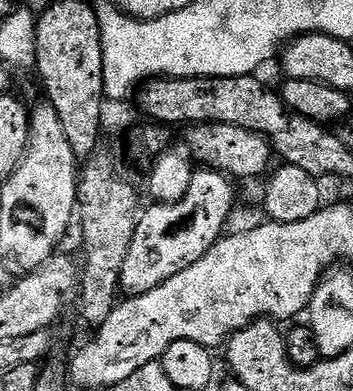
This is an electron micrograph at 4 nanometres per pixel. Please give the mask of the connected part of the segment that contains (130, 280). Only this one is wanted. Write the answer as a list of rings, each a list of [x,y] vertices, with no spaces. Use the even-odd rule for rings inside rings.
[[[196,170],[192,173],[190,190],[186,190],[178,202],[149,203],[149,208],[139,213],[130,254],[126,254],[126,262],[122,262],[121,289],[129,297],[141,296],[154,290],[154,286],[162,286],[174,278],[174,274],[186,270],[186,266],[194,266],[194,262],[225,235],[224,227],[236,204],[236,192],[232,187],[233,181],[222,172]]]

